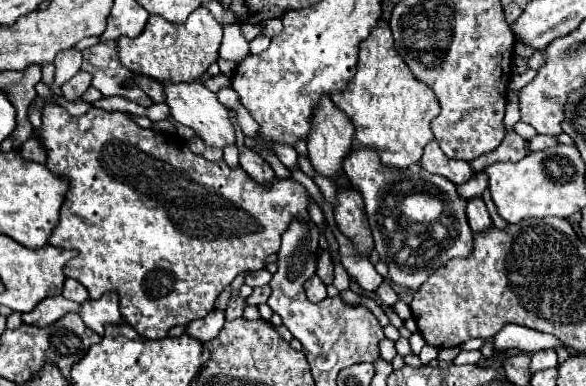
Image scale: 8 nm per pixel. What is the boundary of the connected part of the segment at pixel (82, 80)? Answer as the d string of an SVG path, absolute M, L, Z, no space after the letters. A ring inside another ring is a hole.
M81 70L69 82L63 84L63 98L65 100L77 100L87 92L89 86L91 86L91 76L89 76L89 72Z

